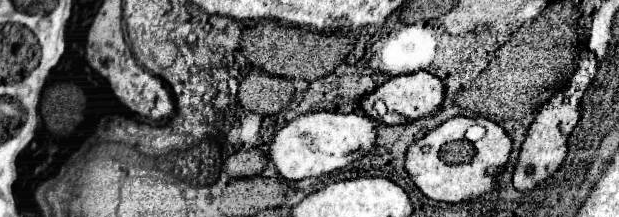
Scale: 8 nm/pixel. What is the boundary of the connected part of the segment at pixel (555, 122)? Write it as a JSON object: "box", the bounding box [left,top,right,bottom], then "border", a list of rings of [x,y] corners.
{"box":[512,49,598,193],"border":[[[582,49],[580,59],[578,59],[578,67],[576,67],[572,79],[566,81],[564,91],[558,91],[554,97],[550,97],[540,107],[538,115],[534,117],[534,123],[526,131],[524,143],[520,147],[520,155],[518,155],[516,165],[514,165],[512,183],[518,191],[522,191],[522,193],[532,191],[540,181],[550,177],[562,165],[562,161],[566,157],[566,139],[580,119],[580,99],[582,99],[584,91],[588,89],[590,81],[596,77],[596,63],[598,63],[596,55],[588,49]]]}

